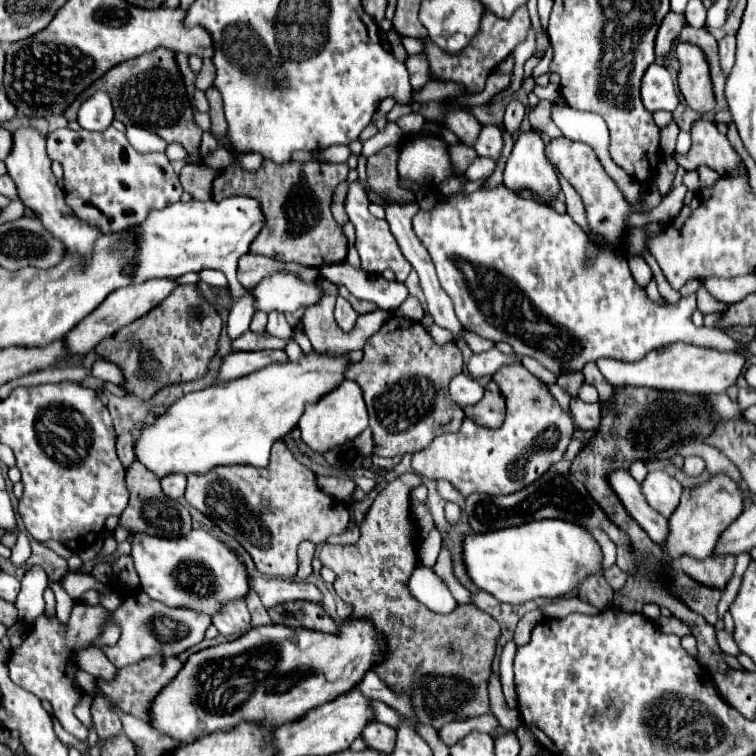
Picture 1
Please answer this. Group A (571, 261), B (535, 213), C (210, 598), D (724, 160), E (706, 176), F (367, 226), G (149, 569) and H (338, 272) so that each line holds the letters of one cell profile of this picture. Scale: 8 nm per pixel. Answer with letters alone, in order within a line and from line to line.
A B
C G
D
E
F
H

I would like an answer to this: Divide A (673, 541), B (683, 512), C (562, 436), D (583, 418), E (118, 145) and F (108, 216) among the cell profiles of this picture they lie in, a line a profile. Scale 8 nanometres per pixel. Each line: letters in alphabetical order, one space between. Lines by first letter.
A B
C
D
E F

